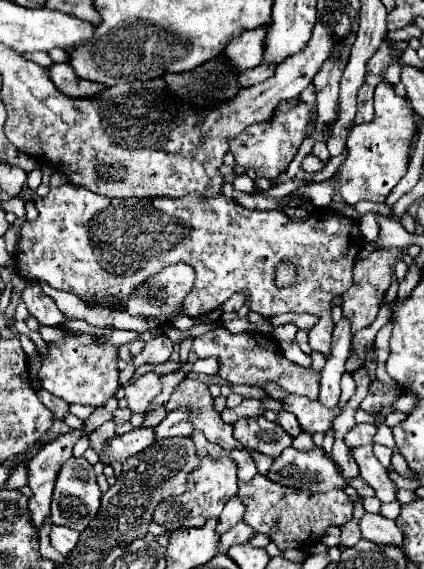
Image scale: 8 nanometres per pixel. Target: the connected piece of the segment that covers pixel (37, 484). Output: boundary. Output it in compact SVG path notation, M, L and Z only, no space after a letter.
M68 432L54 442L48 442L40 448L40 452L28 462L28 486L32 488L32 496L28 502L30 520L36 530L40 530L50 516L50 500L54 490L54 480L60 466L72 456L72 448L82 432Z

